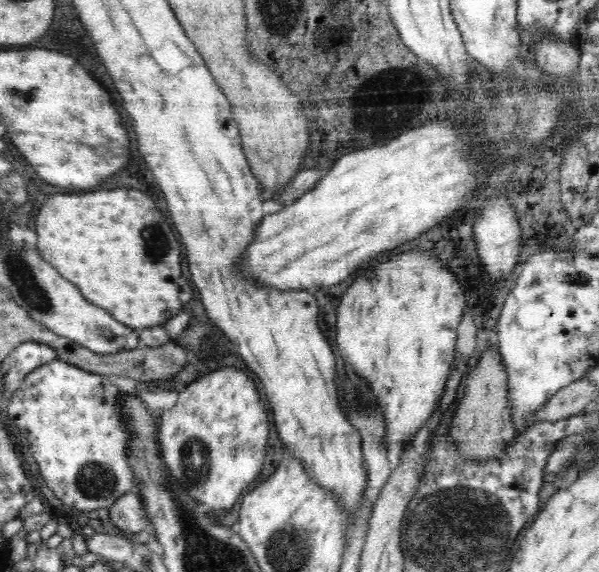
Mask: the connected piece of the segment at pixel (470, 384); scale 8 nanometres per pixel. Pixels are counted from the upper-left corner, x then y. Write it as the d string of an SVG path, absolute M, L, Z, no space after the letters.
M492 347L483 352L473 363L472 370L467 372L465 393L452 419L449 434L461 455L474 461L485 461L505 450L509 440L517 435L507 395L507 374L500 352Z

